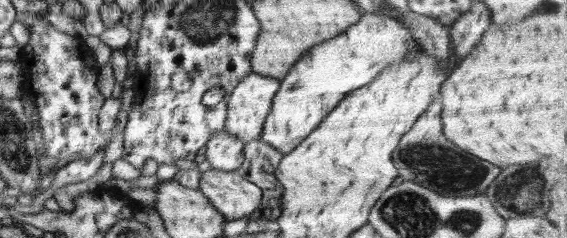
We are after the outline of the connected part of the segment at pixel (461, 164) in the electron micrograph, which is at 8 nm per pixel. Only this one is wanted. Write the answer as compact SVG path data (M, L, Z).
M440 100L431 102L416 119L412 128L402 136L396 150L392 153L395 167L408 168L414 174L414 181L444 196L469 197L486 193L486 188L500 174L500 168L472 154L462 152L458 146L446 140L440 112L442 112Z

